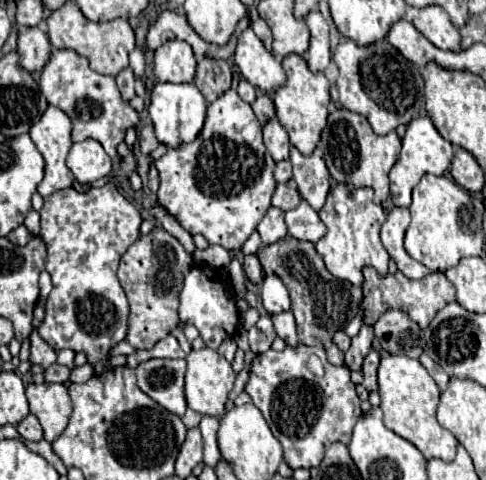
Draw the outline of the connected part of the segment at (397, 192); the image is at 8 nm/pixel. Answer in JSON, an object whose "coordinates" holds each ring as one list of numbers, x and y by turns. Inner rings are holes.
{"coordinates":[[417,117,417,119,413,119,407,125,407,133,405,133,405,137,403,137,401,143,403,145,401,145,399,159,397,159,397,163,393,165,393,169,389,173,389,179,391,179,391,199,393,199,395,207,409,207,411,191,419,183,419,179,425,173,443,175,445,169,449,167,453,155,455,155,455,149,453,149,453,145,447,139,443,139,439,135,439,131,435,129,435,125,431,123,429,117]]}

